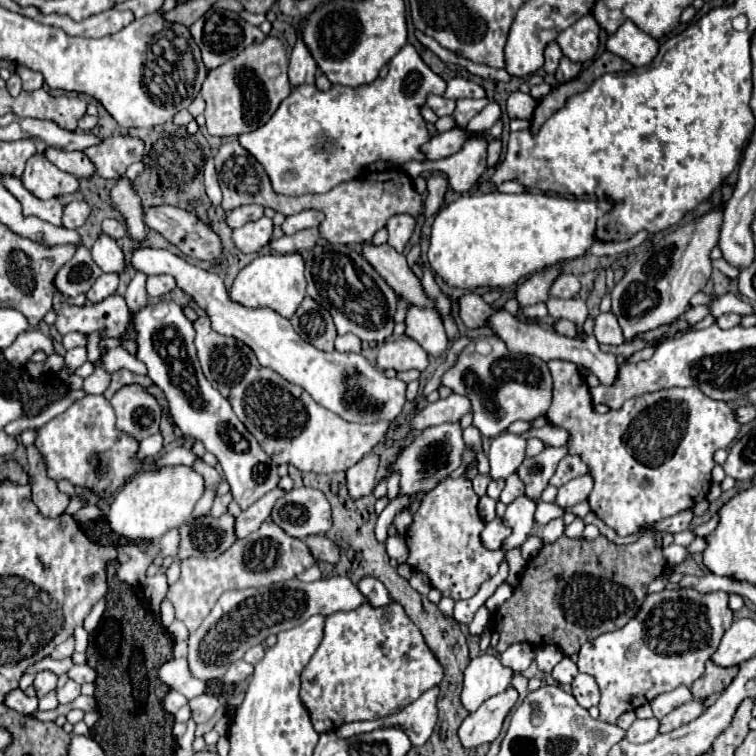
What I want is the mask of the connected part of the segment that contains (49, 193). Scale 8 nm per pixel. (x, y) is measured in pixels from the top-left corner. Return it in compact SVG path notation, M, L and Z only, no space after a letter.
M39 153L27 161L21 181L25 189L29 189L39 199L61 197L67 193L75 193L79 189L77 177L57 169L45 155Z

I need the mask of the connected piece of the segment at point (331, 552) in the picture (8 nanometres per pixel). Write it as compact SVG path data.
M309 535L305 539L307 547L311 549L311 553L315 555L315 559L319 561L327 561L327 563L339 563L339 557L341 557L341 549L335 541L331 541L329 537L325 535Z

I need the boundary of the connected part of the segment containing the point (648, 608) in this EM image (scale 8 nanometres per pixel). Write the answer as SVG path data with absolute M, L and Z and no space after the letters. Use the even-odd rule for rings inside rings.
M665 589L661 593L647 595L639 613L625 627L587 641L579 651L579 673L591 675L601 689L599 719L615 723L621 713L635 711L665 691L673 691L679 685L691 687L703 675L705 663L717 651L721 637L731 627L731 623L733 611L729 609L729 593L725 591L699 593L697 589Z

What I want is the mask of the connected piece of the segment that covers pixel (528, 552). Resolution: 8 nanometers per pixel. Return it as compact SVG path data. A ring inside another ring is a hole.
M531 535L531 537L523 543L523 547L521 547L523 557L525 557L525 559L533 559L533 557L537 555L537 551L541 549L541 545L543 545L543 541L541 541L537 535Z

